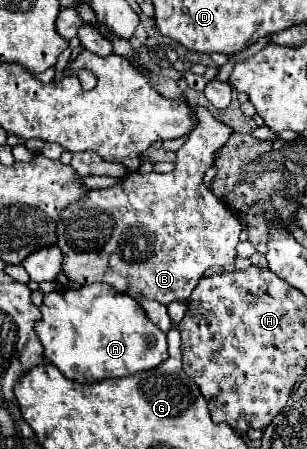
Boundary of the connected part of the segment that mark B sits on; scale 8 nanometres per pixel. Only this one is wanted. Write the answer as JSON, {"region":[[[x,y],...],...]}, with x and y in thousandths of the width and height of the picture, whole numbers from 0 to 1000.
{"region":[[[638,234],[632,247],[645,261],[645,283],[573,336],[567,381],[534,390],[417,385],[397,412],[300,421],[280,443],[221,457],[202,470],[189,492],[189,550],[208,568],[202,599],[221,621],[261,635],[332,626],[443,670],[495,666],[528,679],[554,679],[560,670],[612,666],[678,595],[743,590],[769,577],[769,546],[788,506],[775,488],[664,412],[664,390],[691,367],[697,336],[743,314],[756,287],[743,278],[717,278],[658,234]]]}

